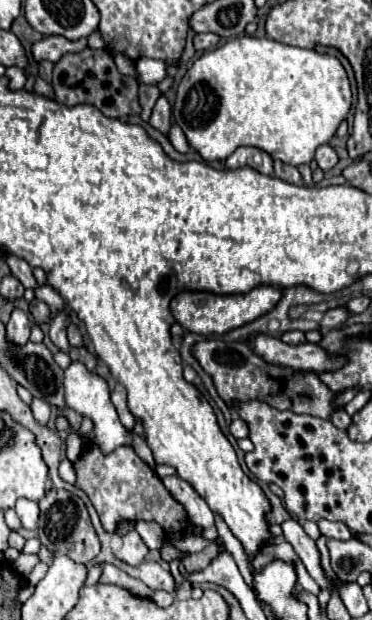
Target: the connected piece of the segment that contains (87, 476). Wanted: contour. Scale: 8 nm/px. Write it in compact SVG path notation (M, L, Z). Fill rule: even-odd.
M91 445L81 453L81 457L73 465L77 471L75 485L89 495L107 531L115 531L117 523L123 519L133 523L155 521L167 533L185 529L187 525L185 509L171 497L171 493L165 489L157 473L147 463L143 463L131 447L117 447L109 455L103 455L99 447Z

